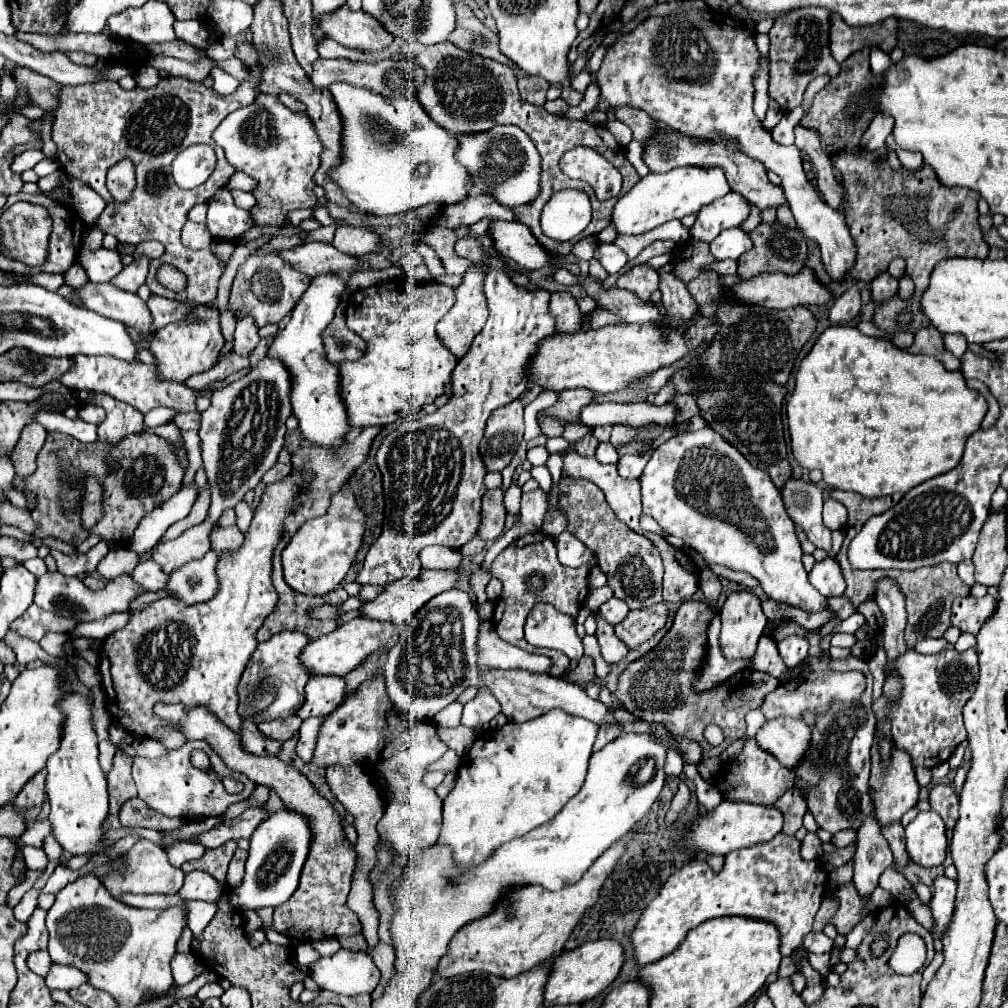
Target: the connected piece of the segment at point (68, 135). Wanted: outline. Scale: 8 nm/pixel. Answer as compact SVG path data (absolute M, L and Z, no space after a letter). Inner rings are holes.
M248 41L238 43L234 57L246 65L250 79L242 81L238 89L230 95L218 95L214 89L204 87L202 83L190 81L186 77L166 77L160 79L158 85L150 89L136 87L132 91L124 91L116 81L104 81L96 85L62 87L60 111L54 115L52 139L58 145L60 161L66 167L66 173L82 179L86 185L90 185L98 195L102 195L108 201L106 209L100 213L94 227L98 227L104 235L110 233L120 243L128 245L138 245L146 239L160 241L166 251L160 259L150 263L146 285L152 291L152 295L168 297L170 291L166 291L160 285L154 285L154 271L160 263L172 263L188 279L186 291L174 297L184 305L212 303L216 299L218 279L224 271L220 269L216 257L212 257L209 248L192 250L182 247L180 231L186 223L188 209L196 203L206 203L208 197L212 197L216 189L224 187L228 177L234 173L232 165L228 165L228 161L224 159L222 149L212 141L210 135L228 113L254 101L256 87L260 85L260 75L264 69L260 51L254 43ZM200 143L210 145L216 151L218 159L216 169L206 183L196 187L196 191L180 189L172 179L172 161L180 151ZM124 157L134 161L138 185L128 203L114 205L106 189L106 171L110 165Z

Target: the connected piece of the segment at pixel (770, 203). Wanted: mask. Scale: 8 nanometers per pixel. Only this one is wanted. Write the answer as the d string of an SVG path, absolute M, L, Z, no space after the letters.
M664 129L660 131L646 147L644 147L644 161L646 165L650 167L650 171L654 173L664 173L672 167L684 167L684 165L700 165L700 167L722 167L724 173L726 173L726 179L732 187L732 191L738 191L742 193L752 205L756 205L760 211L764 209L780 209L784 203L786 203L786 197L784 197L784 191L780 185L774 185L768 181L766 177L766 169L762 167L760 161L740 153L736 149L736 145L732 143L720 143L720 141L704 141L700 143L702 139L696 139L696 137L688 137L688 135L680 135L672 129Z

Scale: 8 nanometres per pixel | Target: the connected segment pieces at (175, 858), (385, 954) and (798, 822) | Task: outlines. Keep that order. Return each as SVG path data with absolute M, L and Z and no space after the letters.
M176 841L168 851L168 859L172 861L172 865L182 865L184 861L192 861L204 855L206 847L202 843L194 843L194 841Z
M379 941L378 945L372 950L371 957L382 974L379 985L371 993L371 999L374 1001L382 996L387 983L395 974L395 952L392 946Z
M790 789L786 791L780 801L774 803L778 809L784 809L784 829L782 833L794 835L802 827L802 817L806 813L806 797L802 795L800 789Z

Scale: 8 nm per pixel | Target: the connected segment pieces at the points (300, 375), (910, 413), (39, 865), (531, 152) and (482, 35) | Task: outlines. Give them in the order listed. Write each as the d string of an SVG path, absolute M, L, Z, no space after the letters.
M334 273L314 277L312 285L306 289L298 305L294 307L288 325L274 337L274 343L266 353L266 357L278 359L292 377L290 383L292 415L298 419L304 439L330 451L338 451L346 443L350 423L344 399L340 397L340 371L326 359L320 333L334 319L334 311L340 303L340 295L344 289L346 283L338 279Z
M832 325L828 327L814 343L810 353L802 359L800 369L796 371L796 387L790 399L786 401L786 415L788 415L788 429L790 429L790 445L792 445L792 455L794 459L804 467L804 469L820 469L824 473L824 483L830 489L842 489L842 491L854 491L864 497L884 497L892 493L906 493L908 489L920 485L920 481L926 481L928 477L936 477L940 473L946 473L960 461L960 453L964 451L964 443L968 435L972 435L984 415L986 415L986 401L982 395L976 391L968 389L964 383L964 377L960 377L958 371L946 371L940 361L928 355L912 355L908 351L898 351L888 339L878 339L878 337L868 337L860 333L856 327L850 325Z
M16 838L15 842L21 847L24 857L25 866L31 870L45 870L48 859L45 852L41 848L31 845L23 845L20 838Z
M494 125L488 131L456 135L456 159L468 169L472 195L492 195L502 207L514 209L532 203L540 195L542 157L536 143L516 125Z
M454 3L456 9L456 27L454 31L448 35L448 43L476 53L480 57L486 59L496 59L500 63L510 65L514 71L520 71L512 61L508 61L508 57L504 57L498 49L498 35L492 33L488 27L482 25L482 21L472 13L472 9L464 3Z

